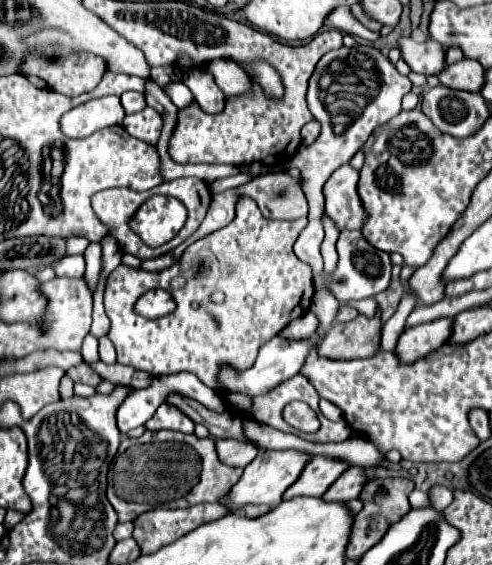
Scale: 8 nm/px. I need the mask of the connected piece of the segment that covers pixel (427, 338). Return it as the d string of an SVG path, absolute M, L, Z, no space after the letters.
M442 317L430 323L422 323L416 327L404 329L404 333L398 339L396 353L402 361L418 361L420 357L426 357L428 353L442 347L452 337L454 319Z

